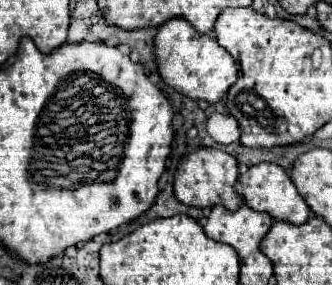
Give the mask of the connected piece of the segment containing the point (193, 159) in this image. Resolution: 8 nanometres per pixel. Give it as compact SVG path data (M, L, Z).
M202 145L196 151L188 153L182 159L182 165L178 165L176 177L174 177L174 193L178 201L182 201L184 205L194 205L202 209L224 205L234 211L244 203L242 195L238 195L238 191L234 189L236 179L238 179L238 161L222 149Z

